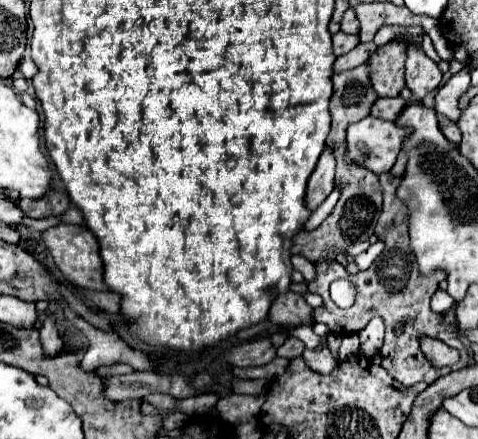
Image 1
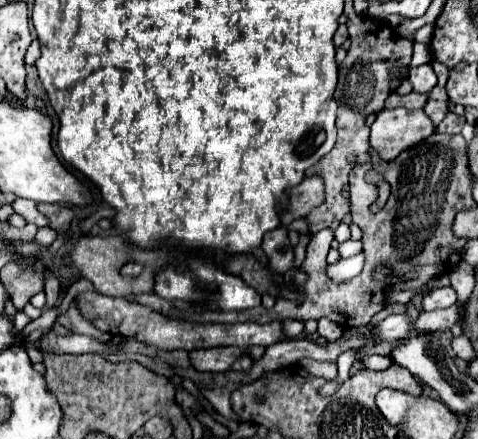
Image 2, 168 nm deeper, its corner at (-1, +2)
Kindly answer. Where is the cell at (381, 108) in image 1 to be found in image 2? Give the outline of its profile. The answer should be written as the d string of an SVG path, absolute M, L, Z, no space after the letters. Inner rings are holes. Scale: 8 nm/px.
M411 92L411 94L403 96L401 100L403 100L403 106L405 106L407 110L419 110L419 108L423 108L423 106L425 106L427 98L429 98L427 94L419 94L419 92Z

